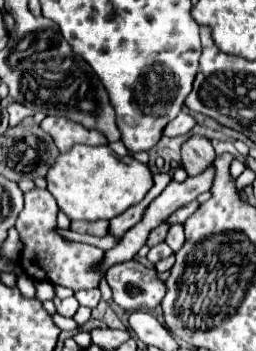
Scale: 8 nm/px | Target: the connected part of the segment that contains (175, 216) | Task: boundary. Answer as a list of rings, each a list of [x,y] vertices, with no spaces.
[[[192,201],[192,203],[180,207],[176,213],[172,213],[172,215],[168,217],[168,223],[170,223],[170,225],[174,225],[174,223],[184,223],[184,221],[186,221],[194,211],[196,211],[196,207],[198,207],[196,201]]]

